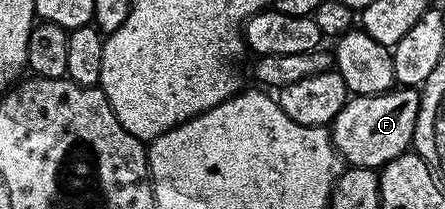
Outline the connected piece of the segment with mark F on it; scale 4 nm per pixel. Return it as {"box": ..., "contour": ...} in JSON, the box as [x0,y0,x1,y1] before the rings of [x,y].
{"box":[329,88,420,168],"contour":[[[392,88],[385,94],[361,94],[348,97],[347,103],[329,123],[331,143],[347,166],[381,168],[389,160],[408,153],[415,141],[420,91]]]}

